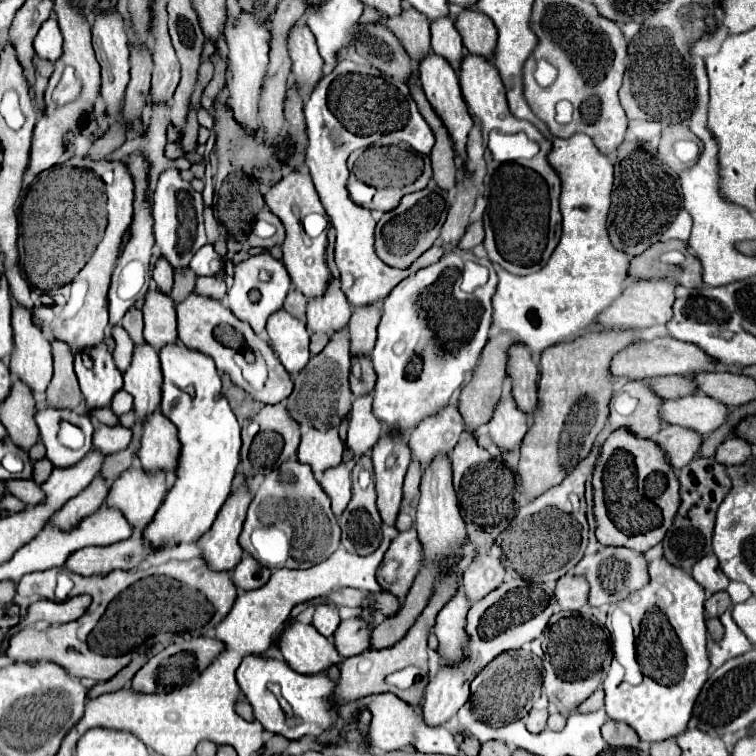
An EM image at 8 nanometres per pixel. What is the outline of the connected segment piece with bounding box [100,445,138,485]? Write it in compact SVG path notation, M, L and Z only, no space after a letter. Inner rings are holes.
M132 445L130 449L126 449L126 451L118 451L116 455L106 457L100 473L104 475L104 479L108 481L108 485L112 485L112 481L114 481L120 473L124 473L126 469L130 469L132 463L136 461L136 457L138 457L138 449L136 449L134 445Z

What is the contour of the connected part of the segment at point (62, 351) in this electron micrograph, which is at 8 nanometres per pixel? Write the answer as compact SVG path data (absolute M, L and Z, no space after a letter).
M50 339L50 343L54 355L54 377L46 391L46 403L50 407L80 411L78 407L82 405L82 393L72 369L74 353L70 351L70 347L66 347L66 343L54 343L54 339Z

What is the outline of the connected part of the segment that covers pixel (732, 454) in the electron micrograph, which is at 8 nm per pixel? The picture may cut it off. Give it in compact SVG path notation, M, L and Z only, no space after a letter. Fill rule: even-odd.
M728 437L718 445L714 459L728 467L728 465L742 465L750 455L752 455L752 447L746 441L738 437Z

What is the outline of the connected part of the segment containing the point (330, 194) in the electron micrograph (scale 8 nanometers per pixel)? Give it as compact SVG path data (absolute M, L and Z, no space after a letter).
M348 59L338 61L338 65L334 67L332 73L324 75L318 85L314 87L308 103L304 105L304 115L306 115L306 123L308 123L308 149L306 149L306 167L310 171L310 177L314 181L314 187L320 195L320 201L326 209L328 221L330 225L336 229L336 265L340 271L340 283L342 283L342 291L346 293L348 301L352 307L364 307L376 301L384 301L384 297L388 297L388 293L404 279L410 275L410 271L402 271L402 269L392 269L388 265L384 265L378 255L374 253L374 227L376 221L372 219L370 211L356 205L354 201L350 201L348 189L346 189L346 181L348 181L348 167L346 167L346 159L348 155L358 149L358 147L368 147L372 143L376 143L380 139L380 145L388 145L388 137L396 139L396 141L404 141L408 143L414 151L422 153L422 155L430 155L432 147L434 147L434 133L430 131L428 123L424 121L424 117L420 115L410 89L406 87L406 83L382 75L378 69L368 67L368 65L356 65Z

